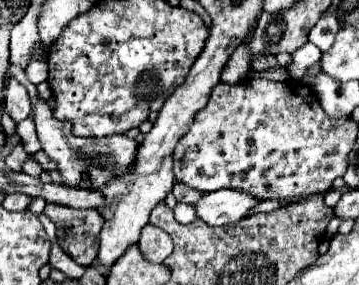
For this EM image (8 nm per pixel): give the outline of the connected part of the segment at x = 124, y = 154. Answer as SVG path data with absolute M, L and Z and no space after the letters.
M45 99L35 101L33 123L37 127L37 135L43 145L43 151L59 165L59 173L63 175L63 185L67 187L81 187L81 179L89 177L93 187L99 189L107 181L129 171L131 163L135 161L135 151L137 151L135 139L129 139L125 135L113 135L103 139L79 139L71 133L71 123L57 121L53 117L53 111Z

